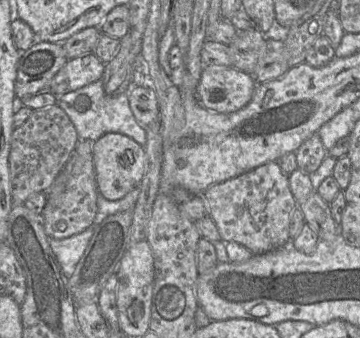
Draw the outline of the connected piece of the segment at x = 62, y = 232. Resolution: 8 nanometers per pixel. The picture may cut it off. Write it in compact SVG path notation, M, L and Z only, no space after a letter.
M79 140L71 158L65 165L65 170L69 174L69 181L60 198L60 204L50 206L46 202L42 217L45 232L49 238L68 238L83 232L93 223L97 212L97 197L99 194L93 162L93 142L91 140Z

